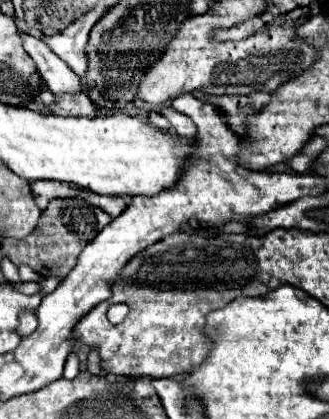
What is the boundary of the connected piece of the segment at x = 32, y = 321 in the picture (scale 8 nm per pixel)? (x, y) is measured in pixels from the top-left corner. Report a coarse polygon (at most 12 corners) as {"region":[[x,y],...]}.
{"region":[[35,311],[19,313],[17,333],[31,335],[37,329]]}

